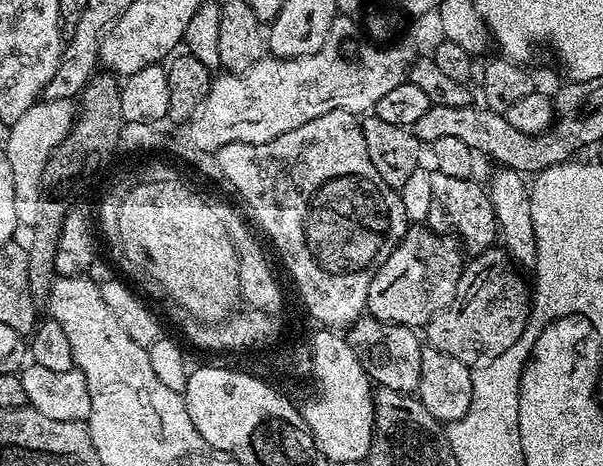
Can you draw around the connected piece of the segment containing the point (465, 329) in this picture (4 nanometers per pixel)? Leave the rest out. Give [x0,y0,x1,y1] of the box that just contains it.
[425,246,529,366]

